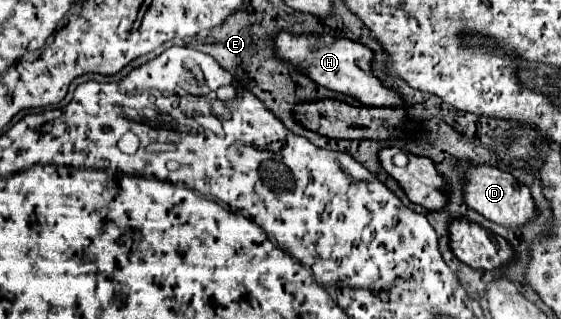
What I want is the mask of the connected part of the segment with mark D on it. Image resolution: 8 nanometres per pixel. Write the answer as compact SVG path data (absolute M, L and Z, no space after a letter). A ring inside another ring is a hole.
M476 165L476 167L468 169L466 177L464 177L464 185L462 185L462 195L470 209L478 211L488 221L494 221L504 227L522 227L536 215L534 199L532 199L528 187L522 185L520 181L516 181L510 173L500 171L492 165Z

